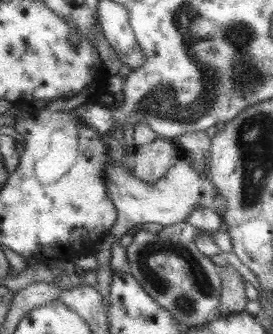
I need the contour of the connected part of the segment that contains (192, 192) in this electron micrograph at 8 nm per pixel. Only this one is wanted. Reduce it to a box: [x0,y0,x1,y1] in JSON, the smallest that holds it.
[103,160,226,271]

